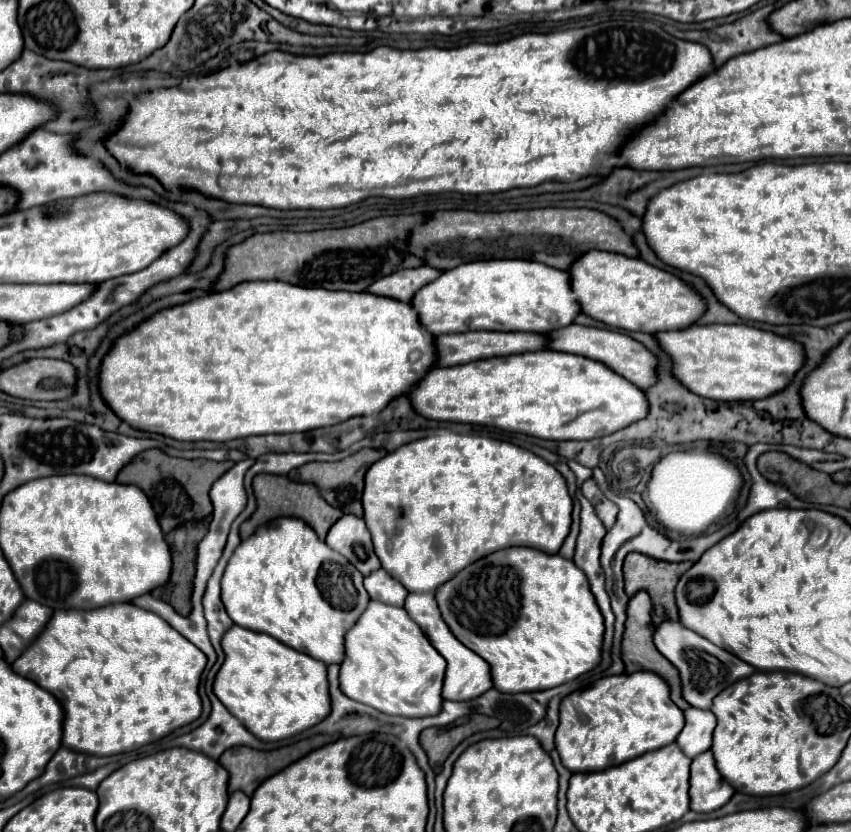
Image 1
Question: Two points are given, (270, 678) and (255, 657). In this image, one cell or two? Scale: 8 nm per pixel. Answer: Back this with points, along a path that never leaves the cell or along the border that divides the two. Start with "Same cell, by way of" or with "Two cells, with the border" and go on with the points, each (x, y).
Same cell, by way of (267, 669)

